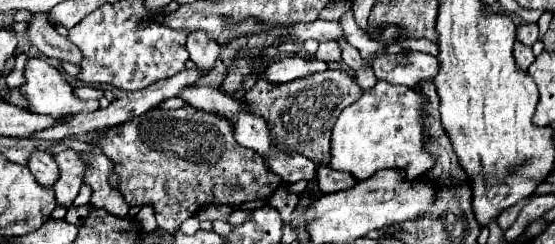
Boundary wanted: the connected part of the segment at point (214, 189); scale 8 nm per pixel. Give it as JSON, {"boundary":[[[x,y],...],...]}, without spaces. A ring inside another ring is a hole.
{"boundary":[[[195,107],[183,109],[151,109],[147,115],[139,115],[119,127],[109,129],[107,137],[97,145],[103,147],[103,153],[115,161],[115,173],[109,177],[111,185],[117,185],[127,205],[153,205],[157,213],[171,213],[173,207],[179,207],[179,225],[193,217],[189,215],[191,205],[203,203],[225,203],[241,205],[261,197],[269,197],[279,187],[279,175],[275,175],[267,159],[247,147],[239,147],[233,137],[233,121],[225,115],[197,111]]]}

